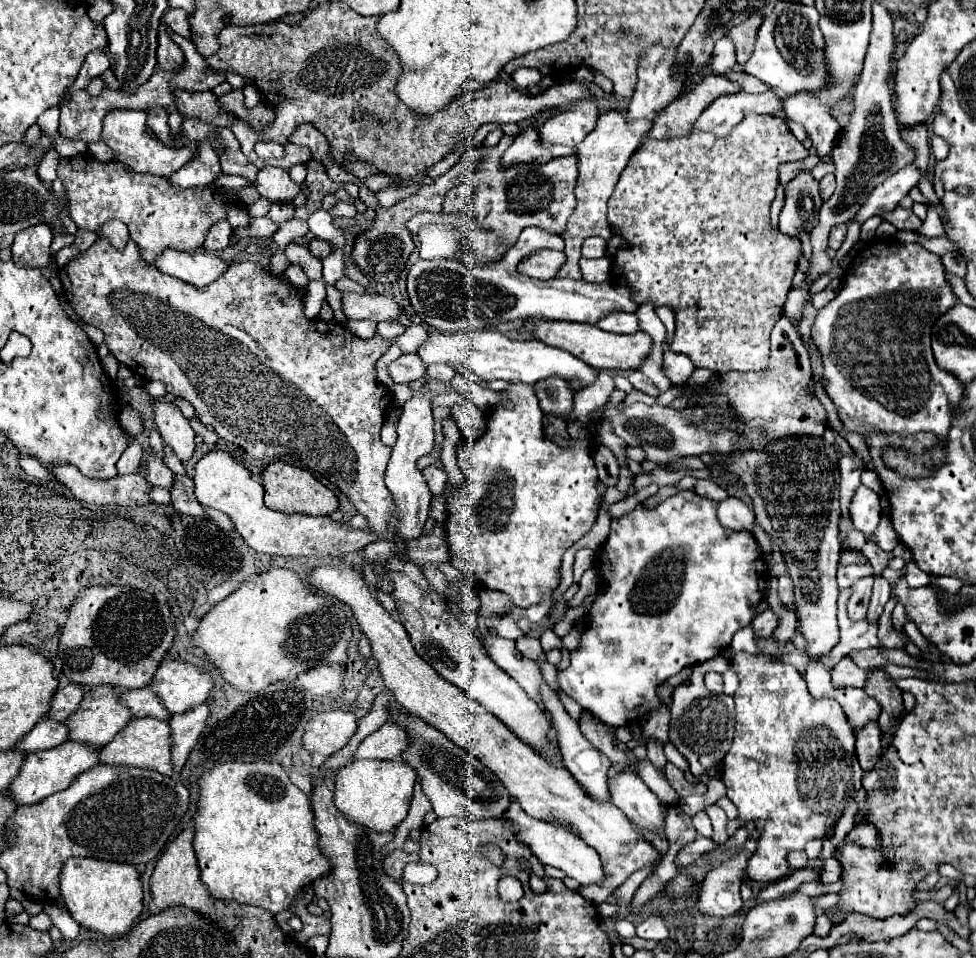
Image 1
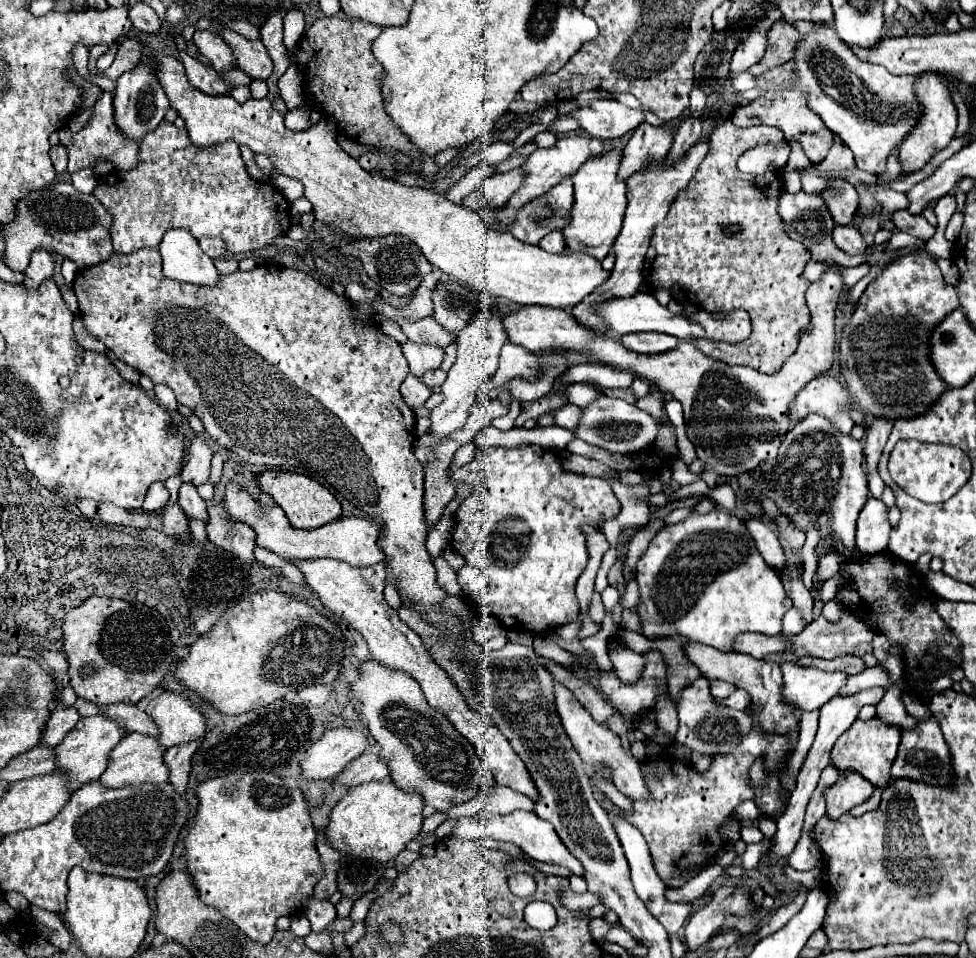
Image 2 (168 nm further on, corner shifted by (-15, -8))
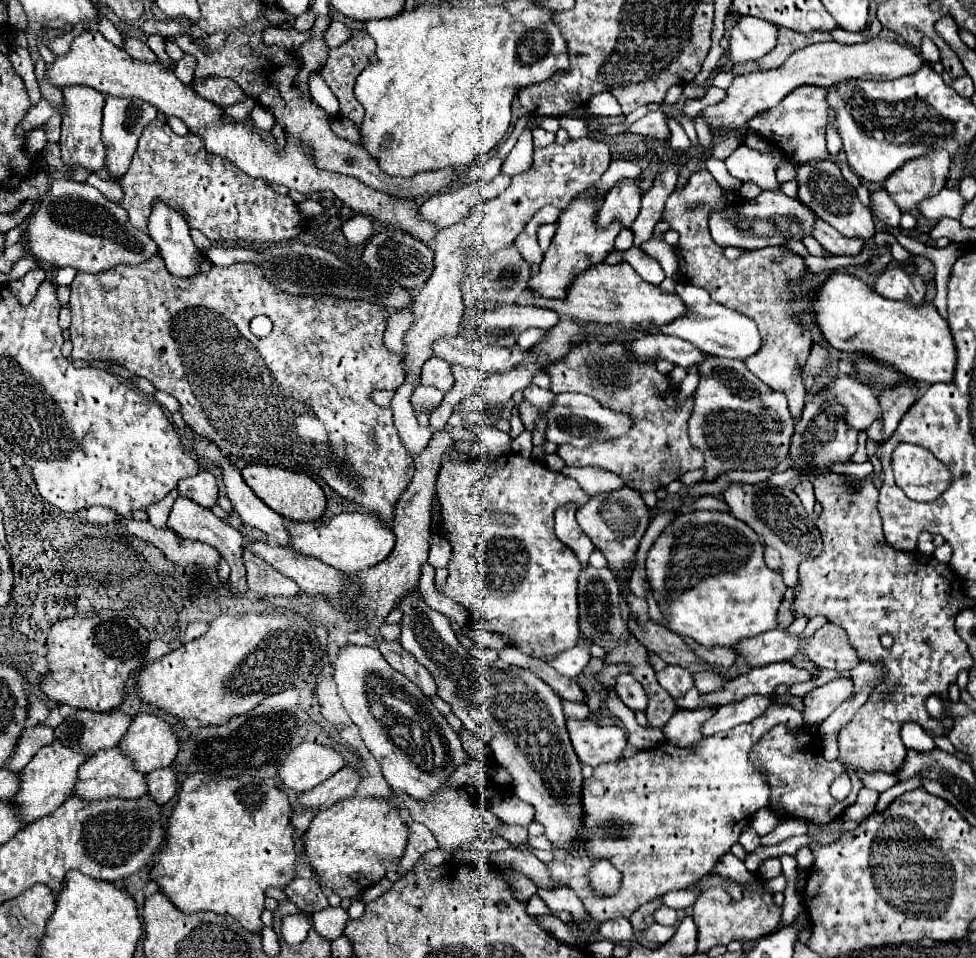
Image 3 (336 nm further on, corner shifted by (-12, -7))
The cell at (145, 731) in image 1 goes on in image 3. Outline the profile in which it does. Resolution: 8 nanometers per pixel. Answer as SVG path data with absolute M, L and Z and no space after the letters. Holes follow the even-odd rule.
M119 747L99 751L91 759L87 759L85 765L79 769L79 781L75 785L75 795L85 799L109 799L109 797L137 799L145 793L147 793L147 775L137 771L133 759L125 757L125 751Z

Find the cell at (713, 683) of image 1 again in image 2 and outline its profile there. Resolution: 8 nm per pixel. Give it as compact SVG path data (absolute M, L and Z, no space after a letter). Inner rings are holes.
M716 680L716 682L710 682L710 690L712 690L714 698L726 698L736 690L736 686L732 686L728 682L722 682L722 680Z

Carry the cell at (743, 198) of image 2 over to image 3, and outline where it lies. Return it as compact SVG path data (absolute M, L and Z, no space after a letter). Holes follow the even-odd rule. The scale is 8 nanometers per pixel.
M727 129L721 135L713 137L713 145L709 147L707 157L703 159L703 167L689 177L689 181L683 189L677 189L669 195L663 215L661 215L661 221L669 223L669 227L679 233L679 243L675 245L675 255L677 255L677 263L679 263L681 281L707 289L713 301L717 301L725 307L731 307L735 311L741 311L757 323L759 335L763 339L761 349L753 357L743 359L743 363L749 367L751 373L755 373L771 389L783 391L789 399L789 409L791 409L793 417L799 417L801 409L805 405L805 387L803 387L803 377L799 373L799 367L809 357L813 339L811 339L811 331L799 321L799 315L793 309L797 301L793 299L789 285L799 283L805 277L805 271L807 271L805 261L801 255L793 253L787 247L765 247L765 249L757 249L757 251L743 249L741 257L731 261L723 255L723 247L719 247L711 239L711 233L707 227L709 215L713 211L721 211L725 207L731 207L731 203L725 201L725 189L707 171L705 161L709 157L725 159L739 145L743 145L743 133L739 133L739 131Z

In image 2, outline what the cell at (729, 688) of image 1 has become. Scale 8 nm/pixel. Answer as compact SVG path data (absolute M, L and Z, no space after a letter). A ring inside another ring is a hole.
M736 690L732 696L728 698L722 698L722 700L716 700L712 698L714 702L720 702L722 706L728 706L728 708L736 708L736 710L746 710L750 706L750 698L748 698L748 692L744 690Z

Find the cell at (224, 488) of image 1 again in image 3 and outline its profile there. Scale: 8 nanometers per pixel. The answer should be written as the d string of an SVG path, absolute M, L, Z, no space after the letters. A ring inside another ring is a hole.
M341 513L331 517L329 521L315 521L315 523L295 523L285 521L285 529L289 531L289 549L317 557L335 569L353 575L363 569L371 569L381 563L393 549L393 533L385 531L383 525L369 513Z

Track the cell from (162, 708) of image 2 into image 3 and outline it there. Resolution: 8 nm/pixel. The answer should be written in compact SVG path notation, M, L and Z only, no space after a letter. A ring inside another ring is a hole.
M137 713L119 747L133 757L137 771L151 773L173 763L179 751L179 735L163 713Z

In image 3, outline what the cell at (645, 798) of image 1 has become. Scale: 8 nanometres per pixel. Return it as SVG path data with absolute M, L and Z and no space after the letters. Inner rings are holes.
M587 717L567 719L567 731L583 765L597 767L597 763L615 763L623 759L627 739L621 727L601 727Z

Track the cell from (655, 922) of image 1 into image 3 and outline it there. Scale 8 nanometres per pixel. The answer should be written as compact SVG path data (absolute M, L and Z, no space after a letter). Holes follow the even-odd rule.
M667 905L655 909L653 917L655 917L655 923L659 923L659 925L675 925L677 923L677 911Z

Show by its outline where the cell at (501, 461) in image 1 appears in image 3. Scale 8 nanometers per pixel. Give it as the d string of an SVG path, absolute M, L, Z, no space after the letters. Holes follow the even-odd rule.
M509 453L509 455L501 455L501 457L493 459L493 461L483 459L483 457L479 457L479 459L465 459L465 461L461 461L461 459L447 459L447 461L443 461L441 473L437 477L437 497L439 497L439 503L443 507L443 533L447 531L445 535L447 535L447 539L453 545L453 557L449 561L449 567L447 567L449 569L449 577L447 577L447 583L439 587L439 591L445 593L447 597L451 597L453 601L461 603L465 609L469 609L475 629L485 629L485 631L493 631L493 633L503 635L507 641L517 645L529 657L537 657L541 661L549 661L557 653L565 651L569 647L575 647L577 639L579 639L579 625L577 625L577 619L579 619L579 611L577 611L577 577L579 577L579 571L583 569L583 565L579 563L579 559L573 553L573 549L569 549L567 545L563 545L557 539L557 535L553 531L553 513L559 507L569 505L569 503L573 503L577 507L583 507L593 495L585 493L575 479L547 469L541 461L537 461L533 457L523 457L523 455L517 455L517 453ZM497 515L509 515L509 517L513 517L513 523L501 523L497 519Z

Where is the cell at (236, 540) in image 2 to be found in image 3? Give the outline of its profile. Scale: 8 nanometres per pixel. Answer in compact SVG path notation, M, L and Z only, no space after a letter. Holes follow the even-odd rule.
M247 547L243 549L243 565L247 571L247 585L251 591L271 597L293 597L299 593L297 583L281 575L277 569L273 569L261 557L251 553Z

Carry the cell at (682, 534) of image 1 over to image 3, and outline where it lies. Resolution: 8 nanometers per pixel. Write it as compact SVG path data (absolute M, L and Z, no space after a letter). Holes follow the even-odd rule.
M691 511L675 517L649 549L645 569L665 625L671 631L693 637L699 645L733 645L739 639L757 637L777 627L777 611L787 587L781 575L765 565L763 545L757 533L731 513Z

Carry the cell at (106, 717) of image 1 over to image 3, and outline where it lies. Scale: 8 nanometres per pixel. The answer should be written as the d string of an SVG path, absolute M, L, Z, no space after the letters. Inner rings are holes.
M53 741L51 745L37 751L31 763L21 771L21 789L15 795L15 803L21 807L21 817L31 823L39 817L53 813L69 795L73 795L73 787L77 783L77 771L87 761L87 755L63 745L61 741Z

